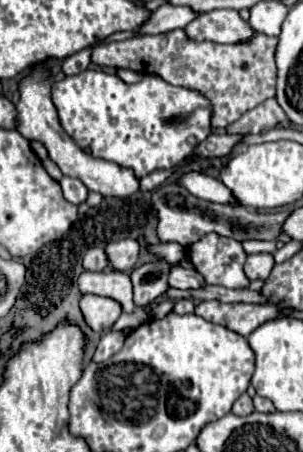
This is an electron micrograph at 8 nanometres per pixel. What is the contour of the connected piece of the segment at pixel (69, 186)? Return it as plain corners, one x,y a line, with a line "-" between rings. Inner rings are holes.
63,177
59,183
61,183
61,189
63,189
65,199
71,201
73,205
79,205
79,203
83,203
87,199
87,187
79,179

